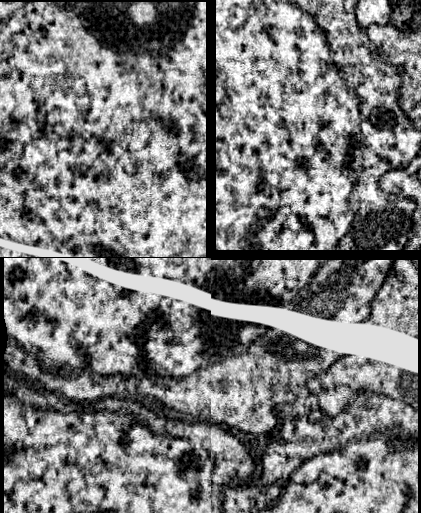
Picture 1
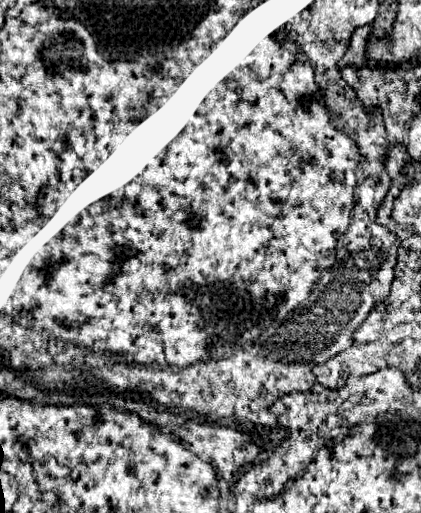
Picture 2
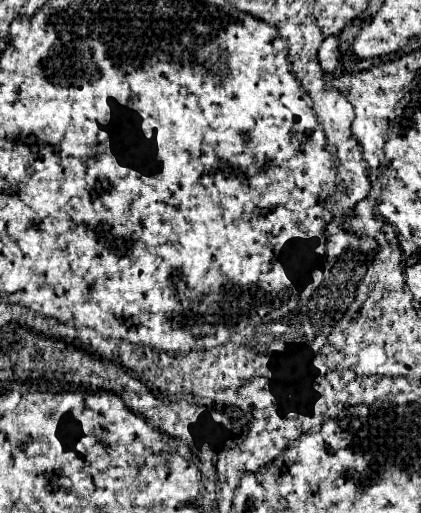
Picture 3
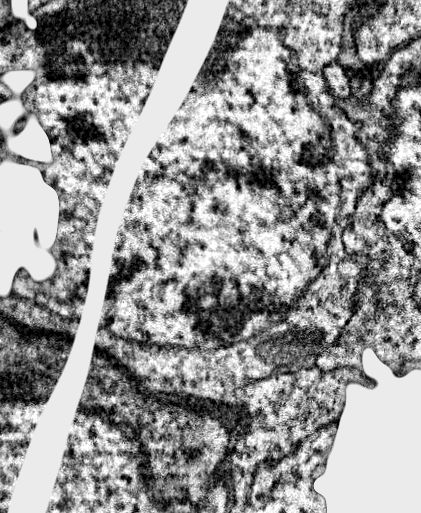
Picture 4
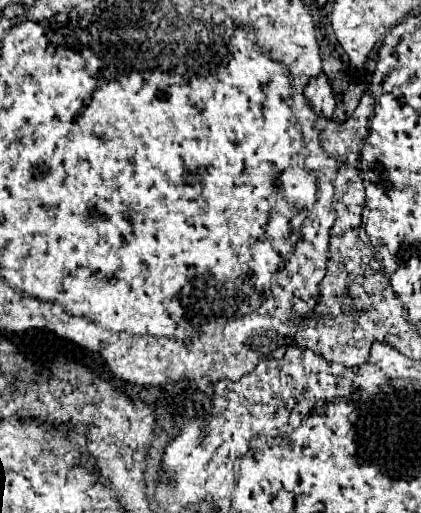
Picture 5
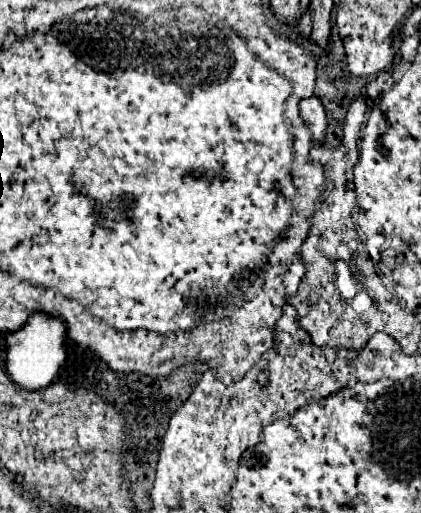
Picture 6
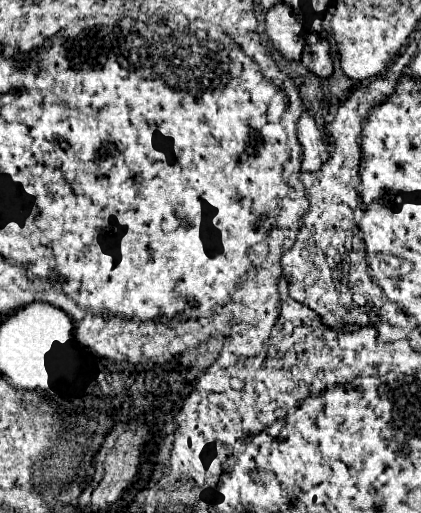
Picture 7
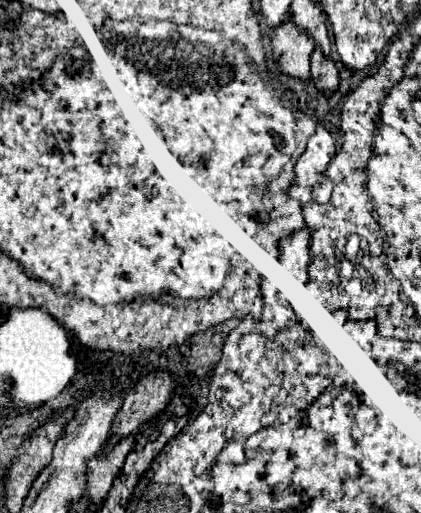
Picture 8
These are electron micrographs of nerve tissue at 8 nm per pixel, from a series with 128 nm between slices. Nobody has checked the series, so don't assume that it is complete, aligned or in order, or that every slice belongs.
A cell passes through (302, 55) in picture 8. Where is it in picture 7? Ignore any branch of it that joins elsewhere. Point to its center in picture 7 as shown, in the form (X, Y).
(282, 26)

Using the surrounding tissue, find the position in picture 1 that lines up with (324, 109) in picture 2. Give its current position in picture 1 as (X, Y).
(324, 82)

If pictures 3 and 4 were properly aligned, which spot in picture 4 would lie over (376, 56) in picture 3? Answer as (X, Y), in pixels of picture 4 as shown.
(393, 63)

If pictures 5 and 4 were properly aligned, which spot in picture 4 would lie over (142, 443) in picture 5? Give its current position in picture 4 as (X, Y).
(157, 449)

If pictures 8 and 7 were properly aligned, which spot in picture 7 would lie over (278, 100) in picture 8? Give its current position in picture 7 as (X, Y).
(268, 109)

